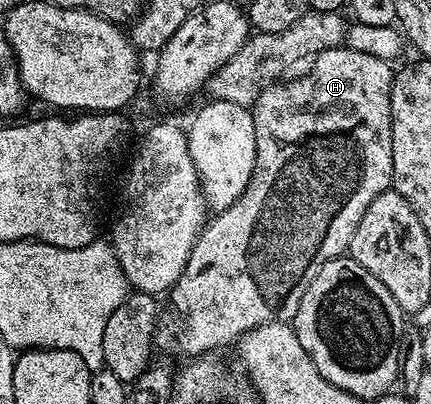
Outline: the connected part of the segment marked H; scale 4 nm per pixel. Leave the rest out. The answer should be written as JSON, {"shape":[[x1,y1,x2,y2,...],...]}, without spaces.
{"shape":[[340,47,321,51,310,62,308,71,304,77,300,75,292,76,282,83,272,83,266,86,259,97,255,100,251,109,251,118,255,128,255,142,257,152,255,152,255,166,253,175,245,187,245,191,227,209,218,210,211,222,204,224,199,231,199,238,193,243,189,259,183,268,183,274,177,278,174,285,169,290,171,305,175,308,175,314,171,321,167,321,158,326,155,330,154,348,168,349,171,353,191,353,187,355,203,355,208,351,219,351,222,345,238,342,243,334,251,329,261,327,270,321,294,322,295,312,301,303,301,295,313,283,317,271,327,261,334,257,342,257,351,248,353,231,357,231,357,223,361,223,361,215,373,203,377,195,384,193,386,189,392,188,391,176,393,175,393,135,391,134,391,79,393,69,390,69,388,62,382,57,365,55,356,49]]}

